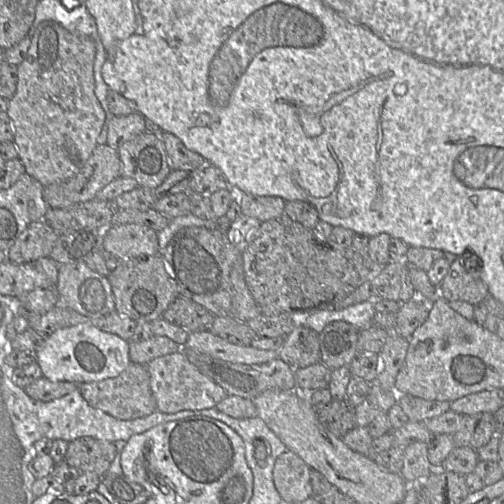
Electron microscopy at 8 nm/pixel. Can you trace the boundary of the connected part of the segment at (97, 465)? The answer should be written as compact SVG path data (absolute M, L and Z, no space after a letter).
M80 437L68 442L64 460L79 472L107 473L116 455L114 442L93 437Z

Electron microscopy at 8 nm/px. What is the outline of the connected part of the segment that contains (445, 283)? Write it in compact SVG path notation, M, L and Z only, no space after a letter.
M471 251L458 255L438 287L438 295L447 301L464 301L473 306L488 295L482 279L481 261Z

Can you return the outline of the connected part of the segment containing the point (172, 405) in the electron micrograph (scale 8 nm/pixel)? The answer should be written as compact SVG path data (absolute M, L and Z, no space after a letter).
M180 350L155 358L146 364L150 375L150 387L159 412L174 414L183 410L200 411L215 407L228 395L215 381L204 375Z

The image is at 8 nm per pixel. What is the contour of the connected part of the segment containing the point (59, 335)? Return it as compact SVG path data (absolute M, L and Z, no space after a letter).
M91 321L56 330L35 352L44 377L75 384L117 377L131 362L129 341L98 329Z

